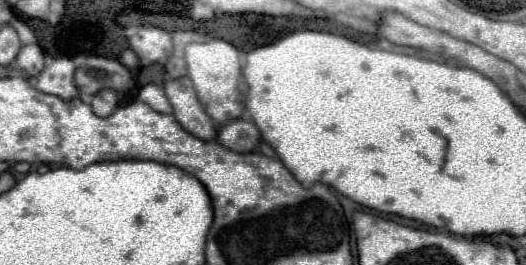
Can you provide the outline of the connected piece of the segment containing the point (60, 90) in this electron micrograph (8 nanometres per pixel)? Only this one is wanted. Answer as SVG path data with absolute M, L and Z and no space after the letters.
M50 58L44 70L32 80L32 84L44 94L54 94L64 102L70 102L78 96L78 88L74 86L74 70L76 64L70 58Z

